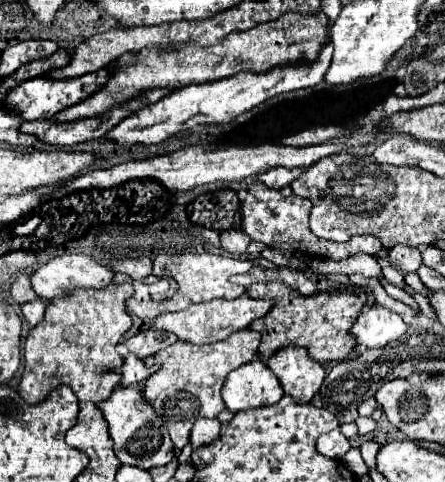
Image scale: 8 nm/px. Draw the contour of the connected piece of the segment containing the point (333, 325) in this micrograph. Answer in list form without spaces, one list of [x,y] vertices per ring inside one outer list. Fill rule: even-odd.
[[[269,281],[269,283],[253,283],[247,293],[251,297],[265,297],[273,299],[275,307],[261,319],[253,321],[249,329],[261,333],[261,345],[259,355],[261,359],[271,357],[275,351],[279,351],[285,345],[301,345],[307,347],[309,355],[319,361],[345,361],[353,347],[357,345],[355,337],[351,335],[351,325],[355,323],[359,311],[367,303],[367,293],[363,289],[355,291],[337,291],[337,293],[317,293],[311,297],[303,297],[293,287],[287,287],[285,283]]]

